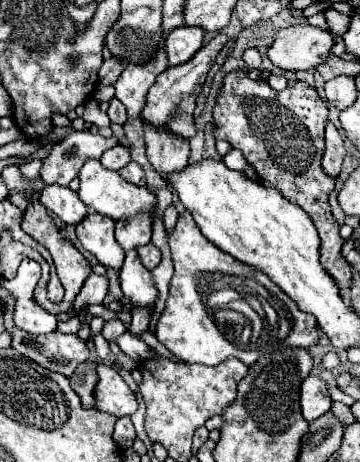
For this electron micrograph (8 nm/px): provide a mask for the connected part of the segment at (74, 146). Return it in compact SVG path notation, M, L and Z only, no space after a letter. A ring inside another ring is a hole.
M74 132L56 144L48 158L44 158L42 180L44 184L60 184L68 186L68 182L80 172L82 164L90 158L100 158L106 150L118 146L120 140L116 136L104 138L100 134L90 132Z

